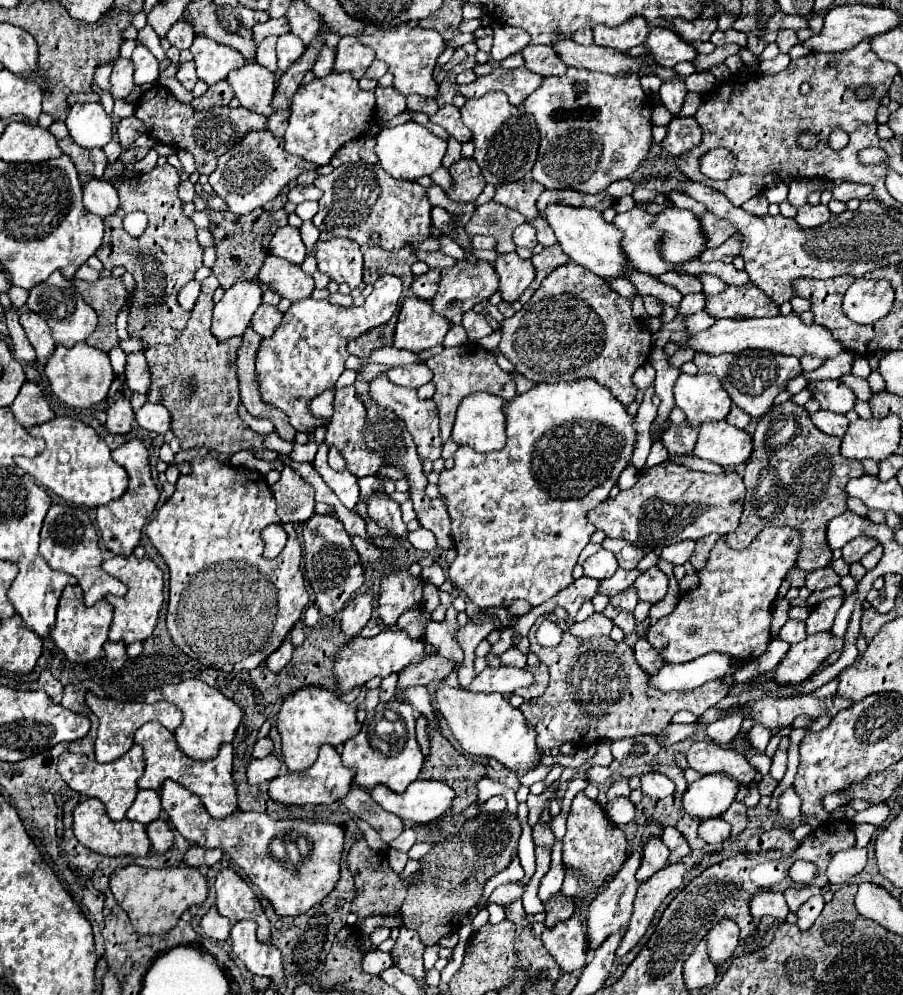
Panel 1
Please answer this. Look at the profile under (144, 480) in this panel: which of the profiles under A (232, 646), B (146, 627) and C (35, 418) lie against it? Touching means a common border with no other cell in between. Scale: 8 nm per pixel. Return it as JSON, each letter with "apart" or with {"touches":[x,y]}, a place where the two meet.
{"A":{"touches":[149,521]},"B":{"touches":[124,555]},"C":"apart"}

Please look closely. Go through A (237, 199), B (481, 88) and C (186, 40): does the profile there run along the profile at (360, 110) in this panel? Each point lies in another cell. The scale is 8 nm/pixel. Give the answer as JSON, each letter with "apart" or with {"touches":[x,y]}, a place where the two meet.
{"A":{"touches":[296,155]},"B":"apart","C":"apart"}

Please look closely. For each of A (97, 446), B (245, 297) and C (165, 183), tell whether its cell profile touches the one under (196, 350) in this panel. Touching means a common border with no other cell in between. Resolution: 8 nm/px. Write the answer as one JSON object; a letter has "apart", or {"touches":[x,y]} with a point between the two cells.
{"A":"apart","B":{"touches":[212,332]},"C":{"touches":[176,338]}}

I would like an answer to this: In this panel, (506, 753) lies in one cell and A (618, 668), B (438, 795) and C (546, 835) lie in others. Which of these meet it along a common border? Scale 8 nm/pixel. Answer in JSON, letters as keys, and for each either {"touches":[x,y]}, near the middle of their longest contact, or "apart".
{"A":{"touches":[532,727]},"B":"apart","C":"apart"}

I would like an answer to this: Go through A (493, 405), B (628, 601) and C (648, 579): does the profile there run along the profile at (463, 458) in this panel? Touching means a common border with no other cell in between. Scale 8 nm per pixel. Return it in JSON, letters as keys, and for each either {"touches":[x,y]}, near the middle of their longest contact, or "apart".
{"A":{"touches":[505,436]},"B":"apart","C":"apart"}

